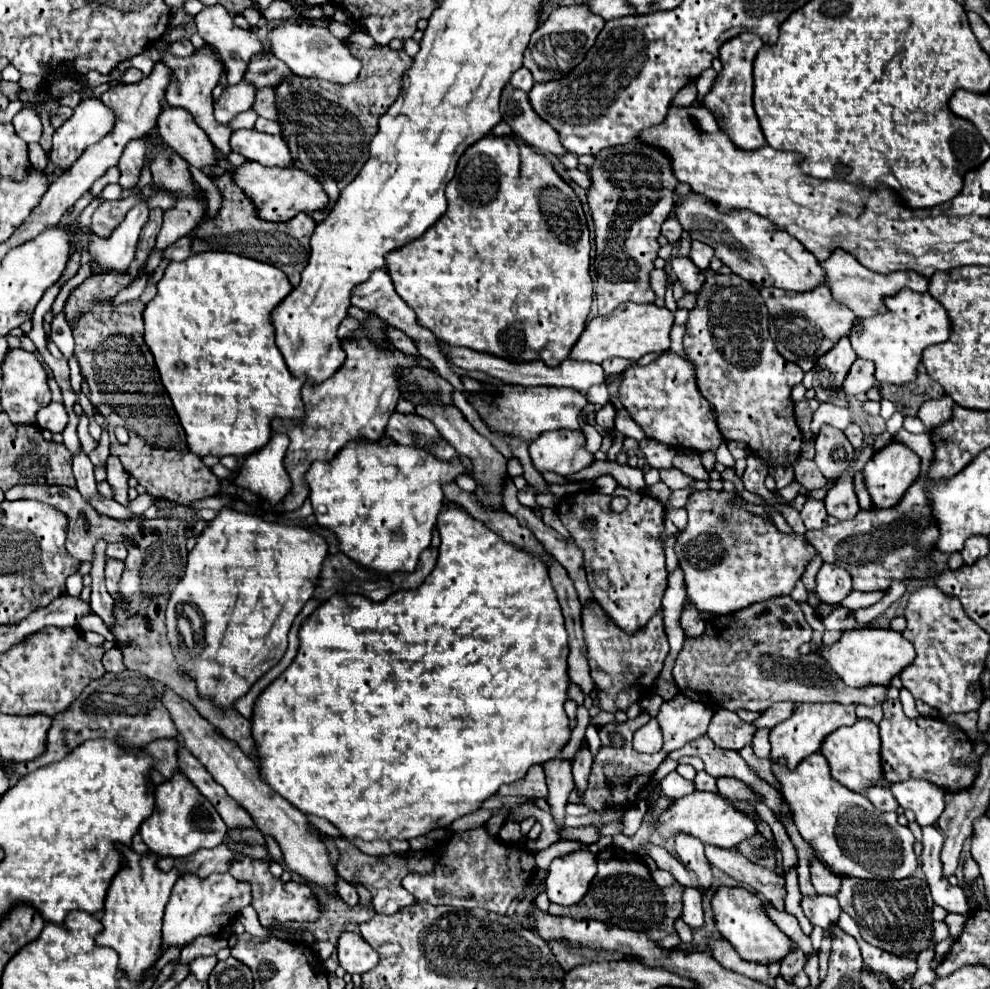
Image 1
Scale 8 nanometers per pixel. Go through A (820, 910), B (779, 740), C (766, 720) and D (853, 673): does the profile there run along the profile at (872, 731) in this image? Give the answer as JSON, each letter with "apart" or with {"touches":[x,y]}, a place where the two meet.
{"A":"apart","B":{"touches":[835,731]},"C":"apart","D":"apart"}

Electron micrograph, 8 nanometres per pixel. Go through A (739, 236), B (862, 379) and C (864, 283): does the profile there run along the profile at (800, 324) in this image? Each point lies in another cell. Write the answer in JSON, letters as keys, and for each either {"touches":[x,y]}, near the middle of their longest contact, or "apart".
{"A":{"touches":[792,290]},"B":"apart","C":{"touches":[842,303]}}

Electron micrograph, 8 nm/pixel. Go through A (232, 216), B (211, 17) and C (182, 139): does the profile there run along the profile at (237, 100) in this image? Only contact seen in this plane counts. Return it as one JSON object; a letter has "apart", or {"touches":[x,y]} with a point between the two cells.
{"A":"apart","B":{"touches":[234,84]},"C":"apart"}

